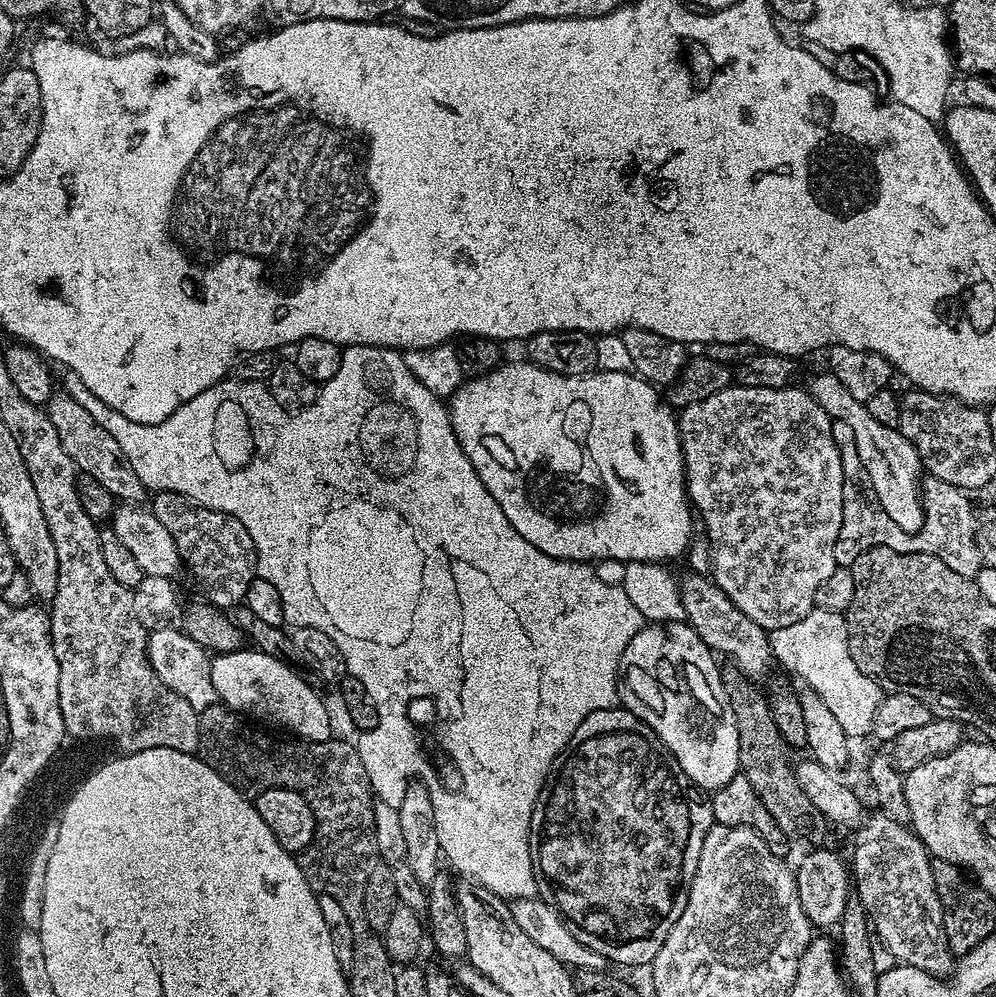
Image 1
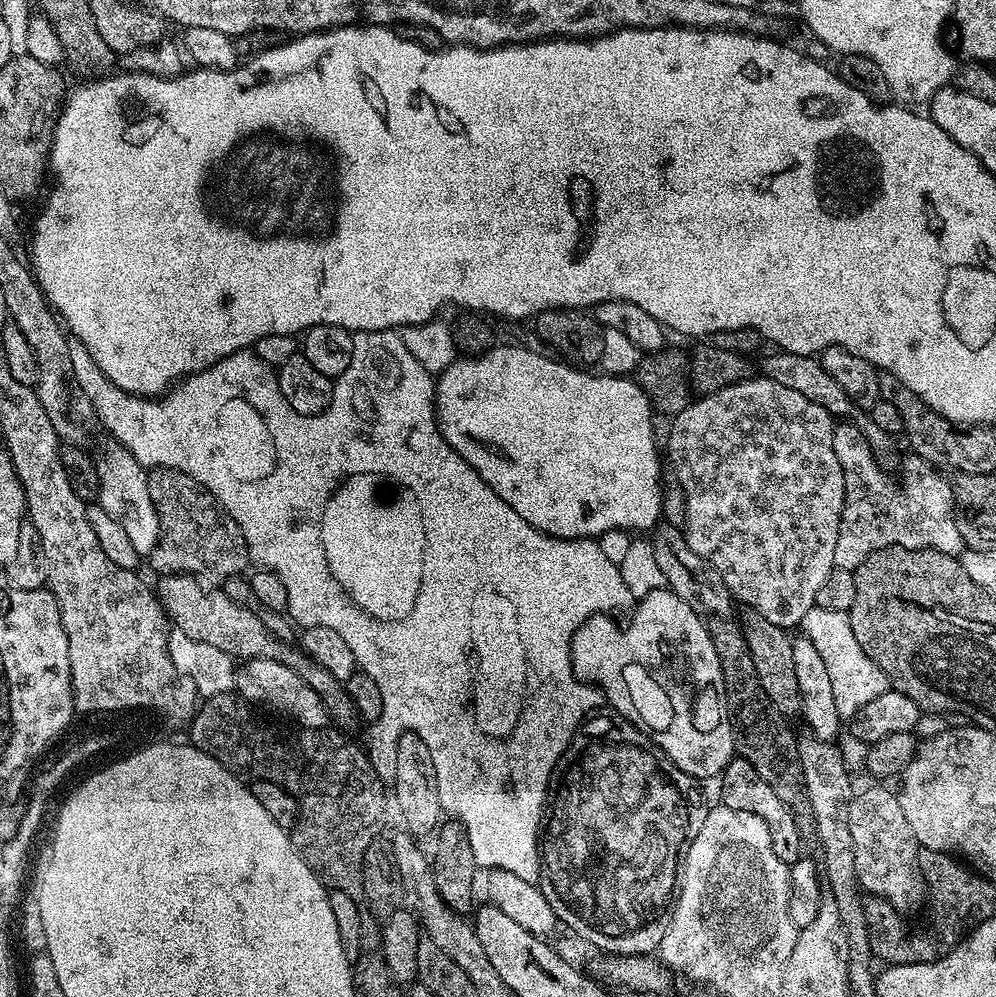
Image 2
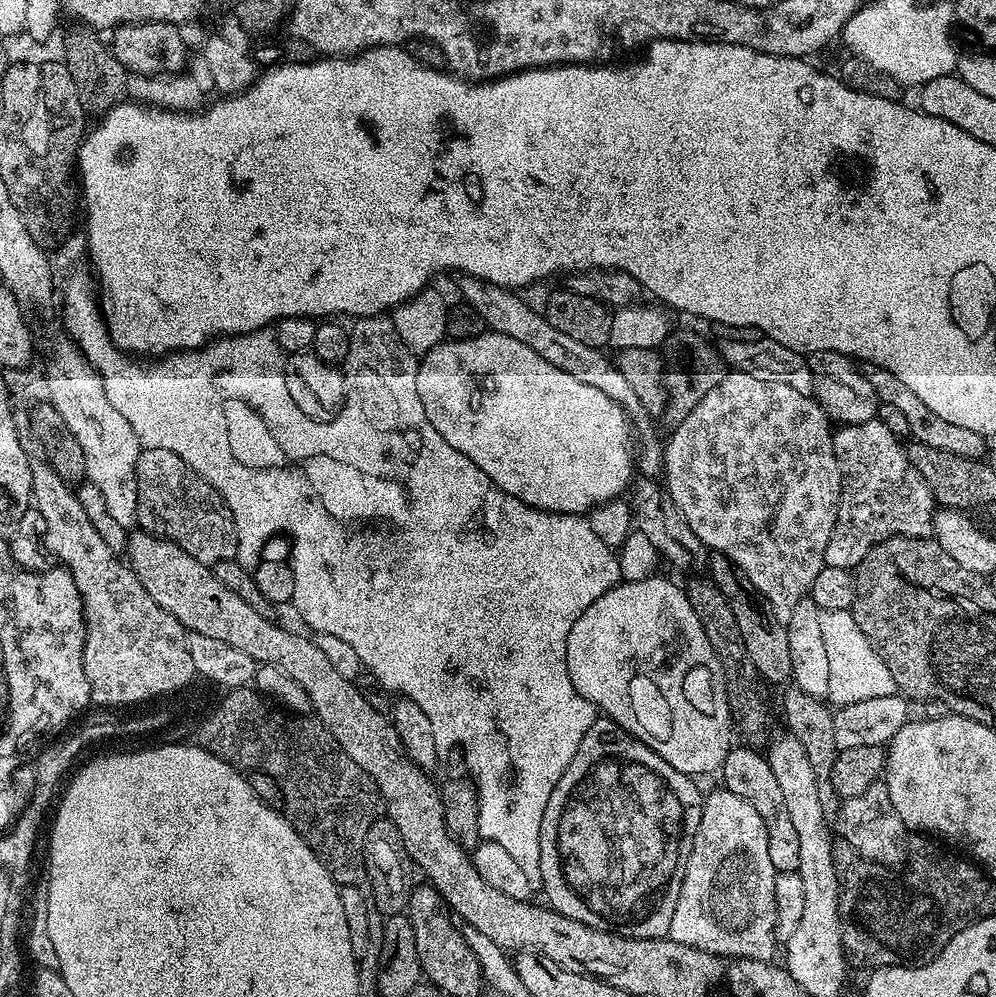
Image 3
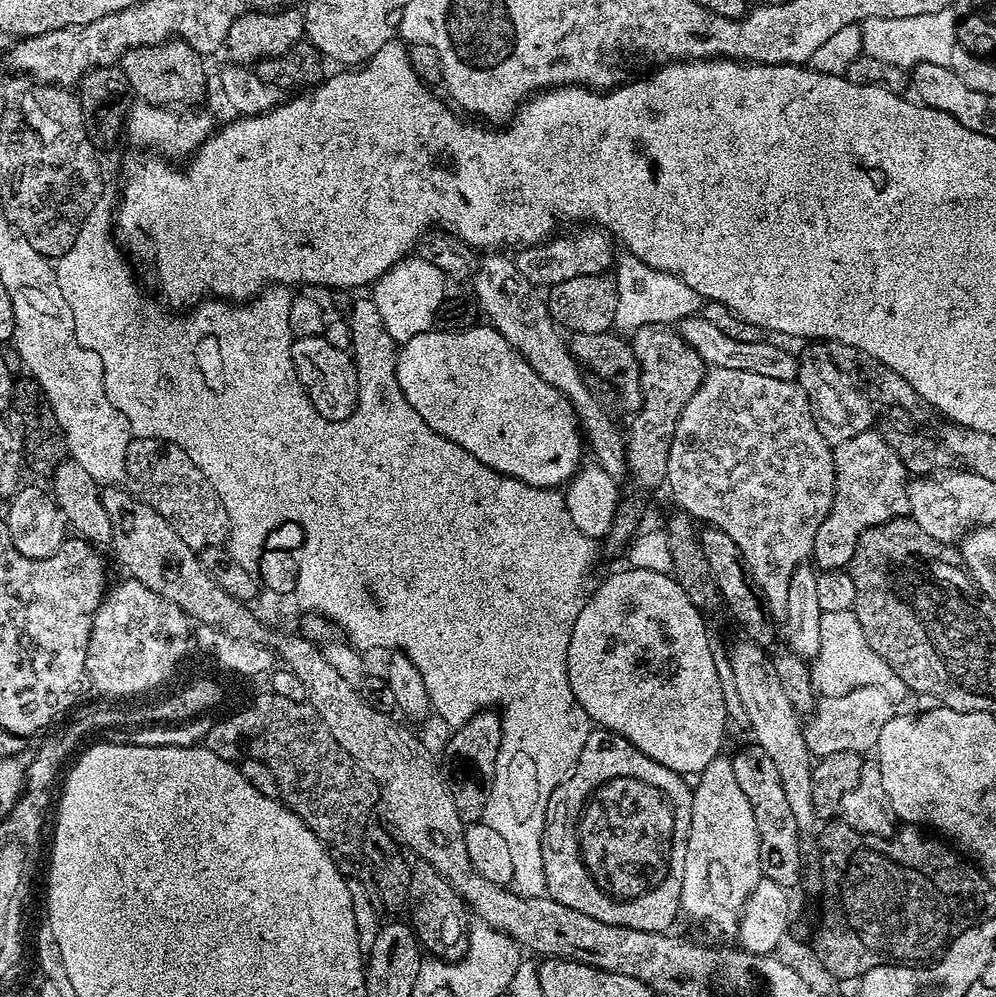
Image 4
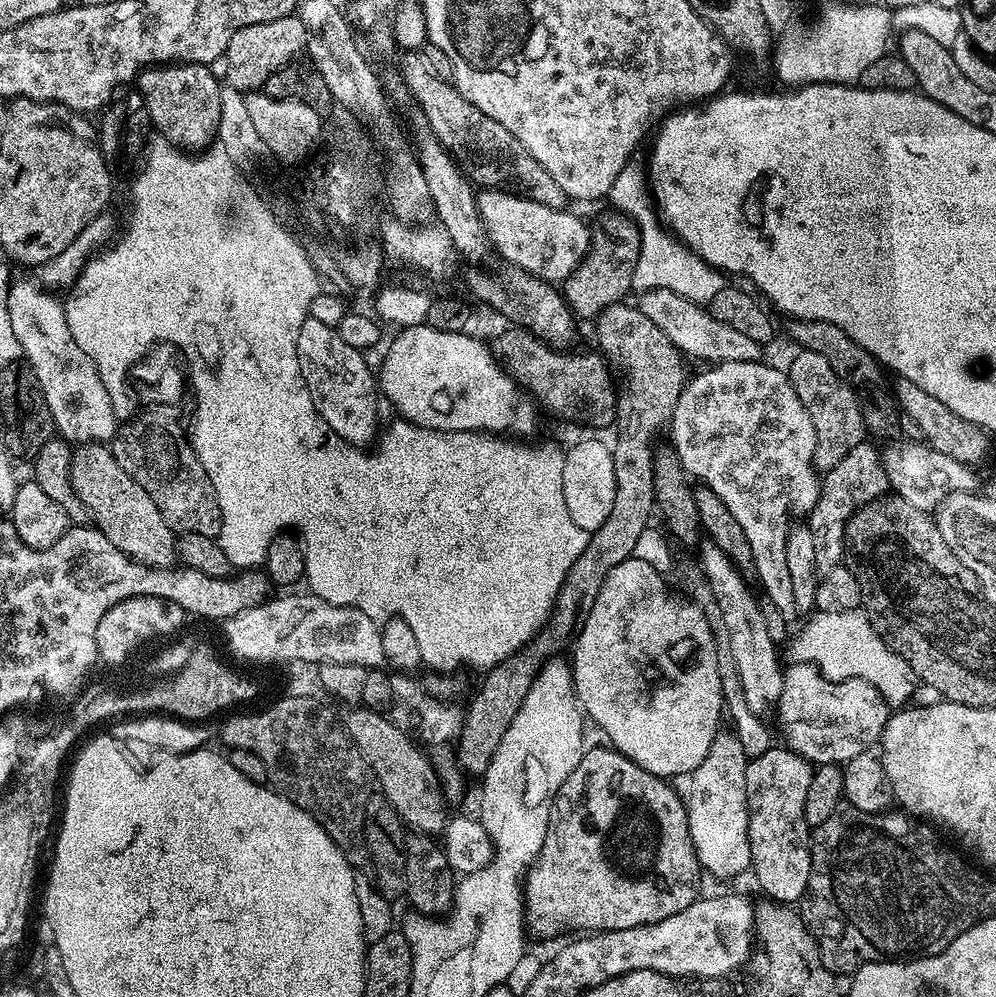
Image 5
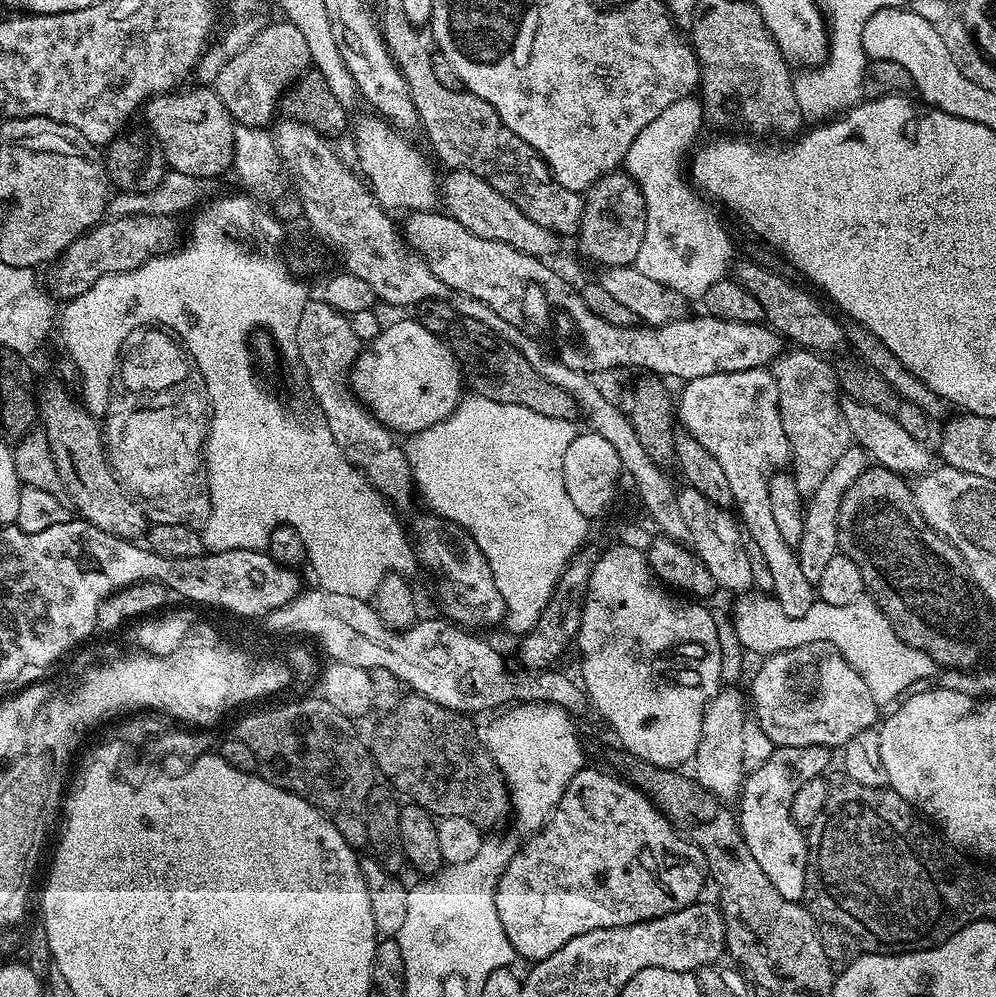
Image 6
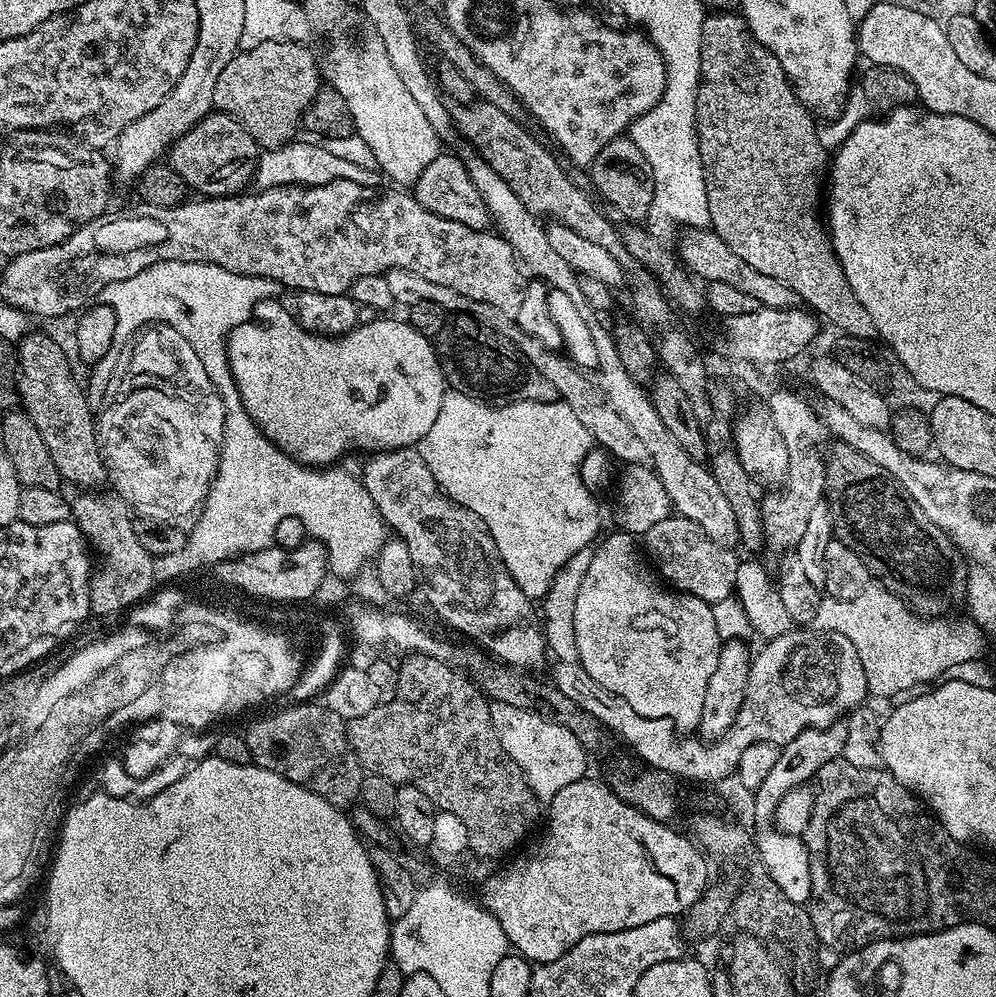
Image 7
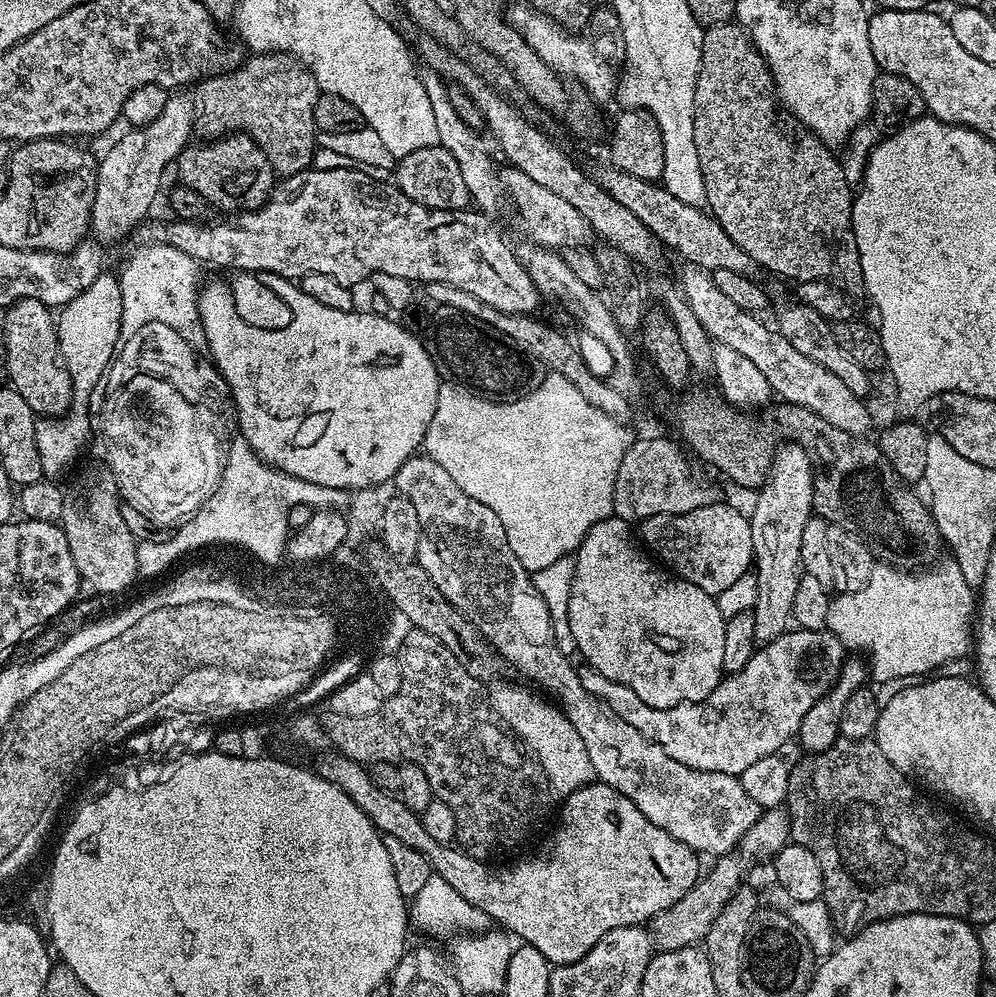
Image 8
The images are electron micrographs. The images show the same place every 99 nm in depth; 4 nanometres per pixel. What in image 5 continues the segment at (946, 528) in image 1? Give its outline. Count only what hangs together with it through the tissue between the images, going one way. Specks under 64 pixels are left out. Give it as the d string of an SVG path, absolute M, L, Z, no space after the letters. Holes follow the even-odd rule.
M871 442L854 446L838 466L823 473L820 481L818 502L807 513L806 523L810 534L814 534L814 566L817 573L823 574L826 570L834 570L834 566L842 563L846 556L844 535L848 520L863 504L869 504L878 496L889 491L884 458L881 449L875 448Z

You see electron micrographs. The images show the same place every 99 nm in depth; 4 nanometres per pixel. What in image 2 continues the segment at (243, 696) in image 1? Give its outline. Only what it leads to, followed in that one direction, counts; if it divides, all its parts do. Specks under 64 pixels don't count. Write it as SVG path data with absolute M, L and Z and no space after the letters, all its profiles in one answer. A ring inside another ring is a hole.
M249 660L241 663L236 674L235 691L241 700L247 700L249 704L259 706L261 709L264 707L265 713L277 712L278 715L288 719L285 721L301 728L322 728L330 720L324 699L294 670L290 670L290 666L282 666L282 662Z

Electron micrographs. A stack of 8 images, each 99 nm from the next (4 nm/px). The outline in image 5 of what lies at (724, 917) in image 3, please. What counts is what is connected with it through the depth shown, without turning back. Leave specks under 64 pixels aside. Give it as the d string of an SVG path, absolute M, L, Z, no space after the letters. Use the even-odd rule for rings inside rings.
M732 730L717 732L714 742L710 742L710 750L706 750L706 758L690 773L692 785L686 792L686 807L688 809L688 833L692 845L696 848L696 856L700 860L700 867L718 879L727 876L740 876L749 871L752 863L750 854L750 838L748 837L748 799L746 798L746 766L749 758L743 752L742 744Z

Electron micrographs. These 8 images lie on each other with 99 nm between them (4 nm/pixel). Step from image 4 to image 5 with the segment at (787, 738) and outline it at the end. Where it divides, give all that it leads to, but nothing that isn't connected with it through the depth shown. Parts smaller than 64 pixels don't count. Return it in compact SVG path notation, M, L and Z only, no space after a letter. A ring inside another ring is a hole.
M705 539L699 545L698 563L706 576L706 580L714 590L719 610L730 632L731 651L734 653L735 665L741 679L746 701L754 714L763 717L767 708L771 709L777 702L786 679L785 669L780 668L780 660L776 657L778 645L770 642L770 633L766 631L766 620L756 605L757 597L748 589L744 581L745 573L737 568L735 562L728 557L713 540Z

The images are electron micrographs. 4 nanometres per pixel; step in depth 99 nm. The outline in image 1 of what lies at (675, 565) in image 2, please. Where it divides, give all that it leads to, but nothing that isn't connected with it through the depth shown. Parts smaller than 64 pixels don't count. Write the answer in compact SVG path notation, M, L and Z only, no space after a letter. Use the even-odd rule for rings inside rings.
M688 576L679 581L682 606L685 607L684 620L692 625L698 638L702 638L713 653L729 656L731 667L737 668L748 680L761 682L774 669L769 633L758 626L758 622L746 618L746 614L742 614L742 610L738 610L738 606L734 606L734 602L730 602L730 598L716 585L715 579L705 576Z

